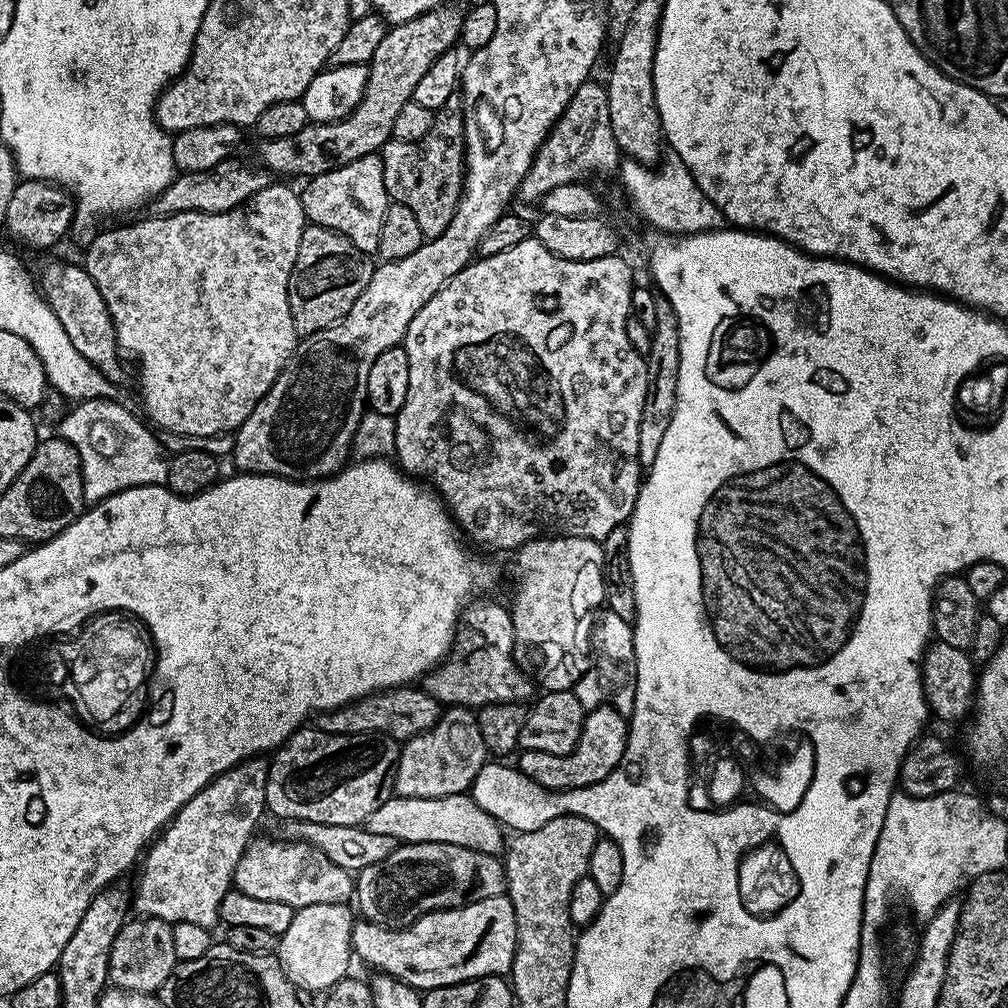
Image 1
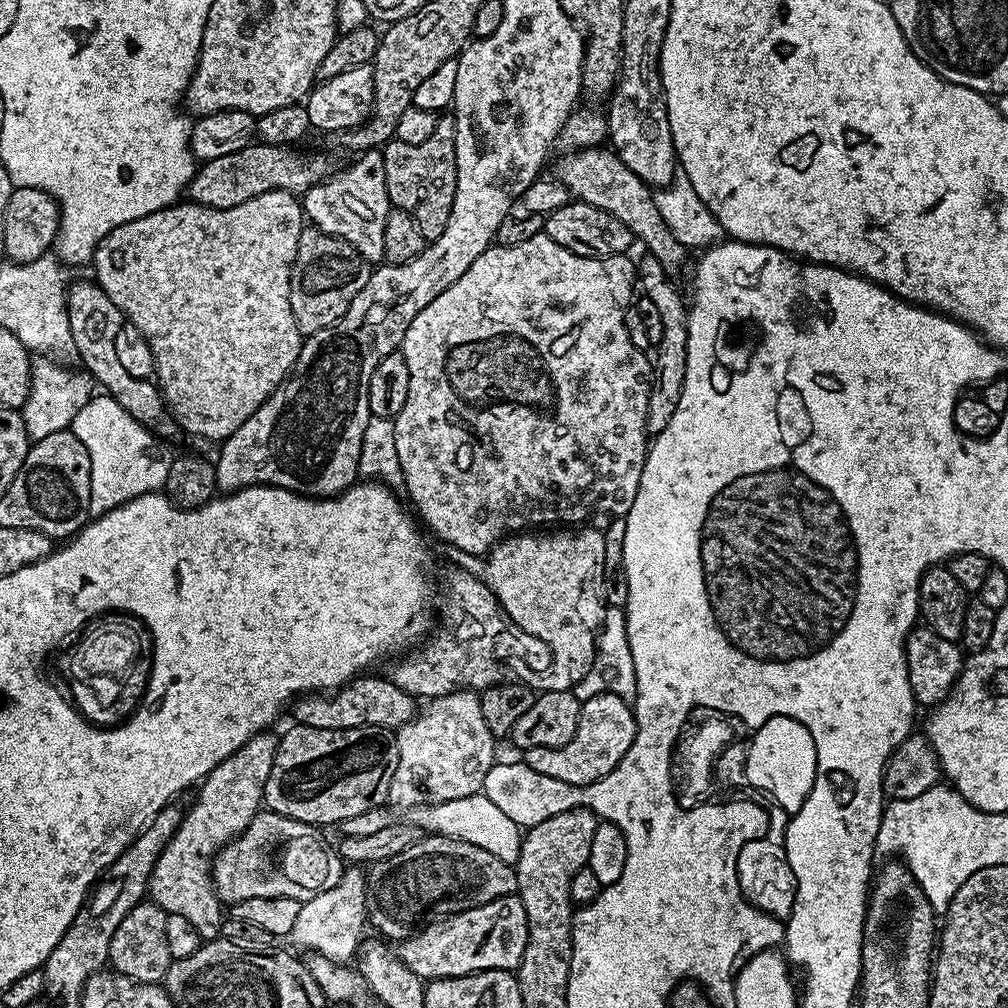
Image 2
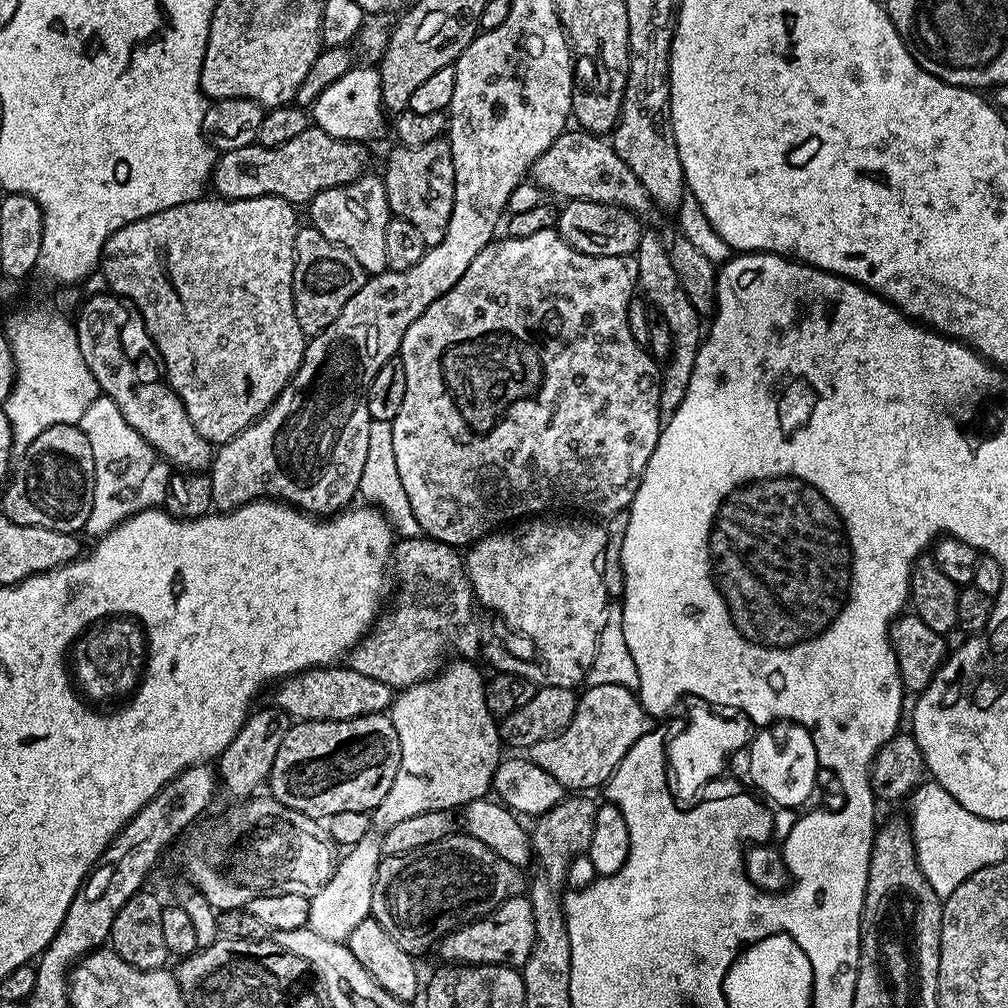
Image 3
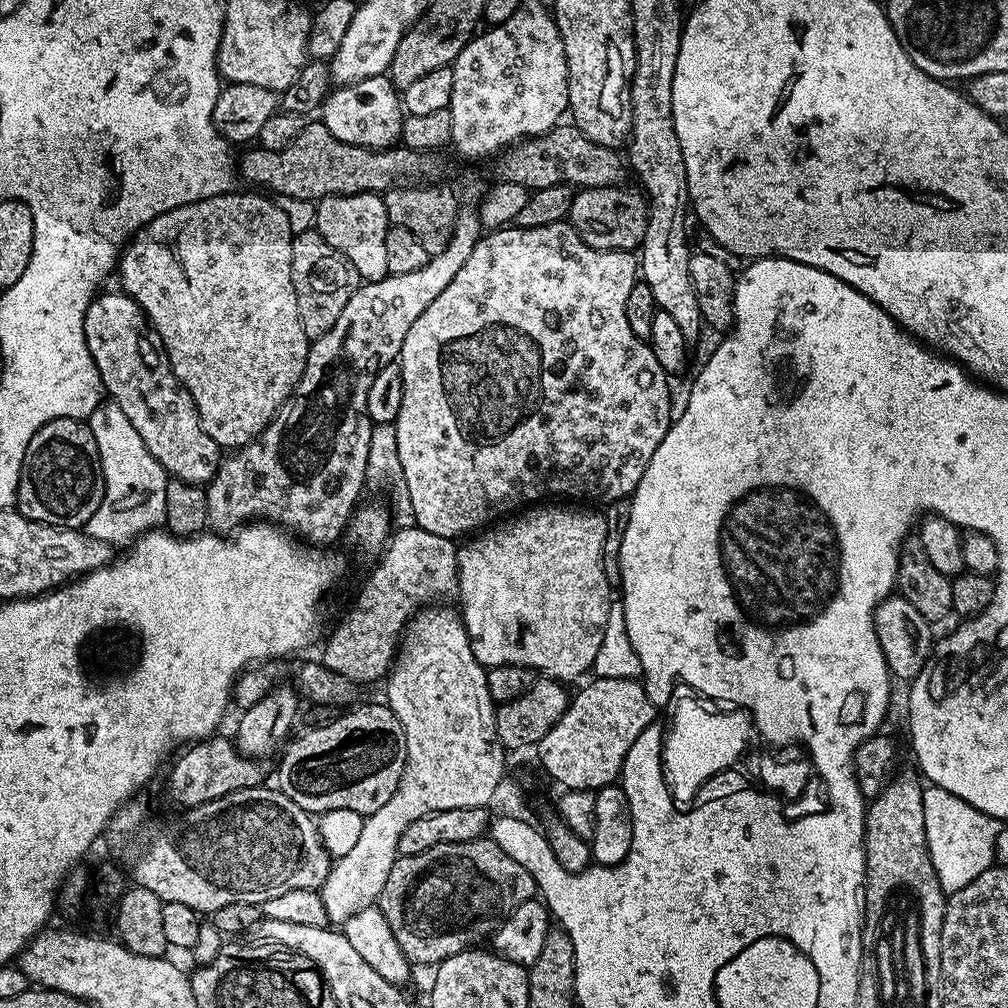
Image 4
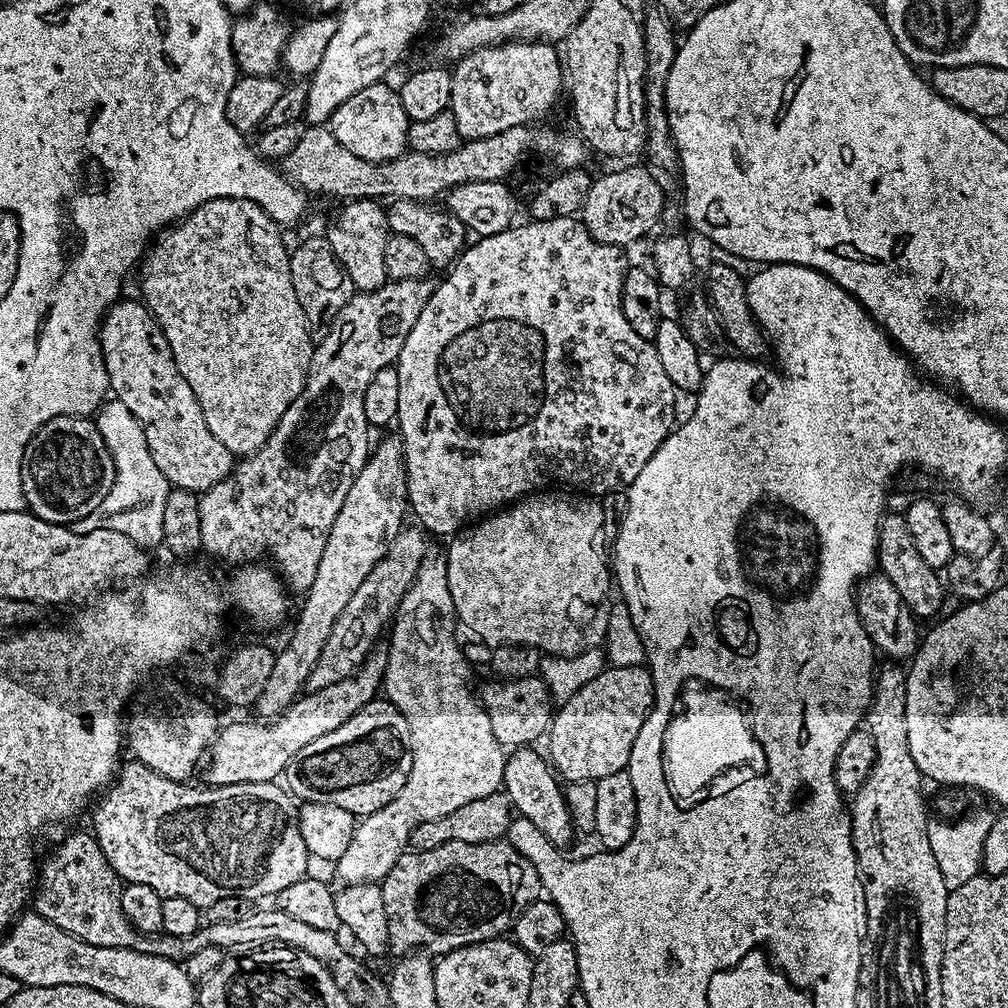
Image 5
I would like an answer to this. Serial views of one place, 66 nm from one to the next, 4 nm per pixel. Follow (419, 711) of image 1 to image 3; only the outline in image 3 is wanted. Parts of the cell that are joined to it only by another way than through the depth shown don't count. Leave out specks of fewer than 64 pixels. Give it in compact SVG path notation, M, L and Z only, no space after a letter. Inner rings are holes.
M329 666L326 668L309 668L304 672L287 676L276 685L273 705L282 709L291 719L314 721L344 721L350 718L368 716L370 713L385 713L392 705L394 690L384 682L375 681L366 674L360 674L347 666Z

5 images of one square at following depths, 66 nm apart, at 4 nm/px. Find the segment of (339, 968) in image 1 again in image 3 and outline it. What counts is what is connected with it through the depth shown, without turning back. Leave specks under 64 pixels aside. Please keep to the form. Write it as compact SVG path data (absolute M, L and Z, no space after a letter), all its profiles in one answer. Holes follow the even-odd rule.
M369 834L362 838L362 842L351 845L344 857L339 857L338 863L333 867L330 882L318 890L308 901L310 914L308 915L308 927L314 930L314 934L322 934L322 938L330 938L341 942L347 941L350 930L358 926L358 922L369 919L372 910L372 895L374 894L374 878L378 874L378 866L382 859L380 850L381 837L375 834Z

